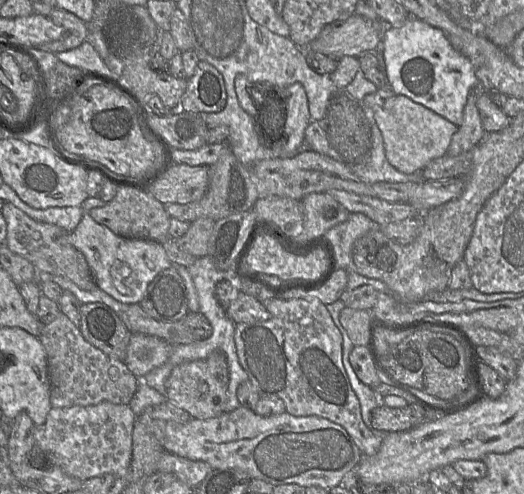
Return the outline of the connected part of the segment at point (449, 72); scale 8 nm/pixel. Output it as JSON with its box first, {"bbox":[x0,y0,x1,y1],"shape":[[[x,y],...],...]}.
{"bbox":[383,16,477,127],"shape":[[[412,16],[400,25],[385,25],[383,43],[386,74],[395,94],[410,98],[459,127],[469,94],[477,86],[471,61],[453,48],[441,29]]]}

